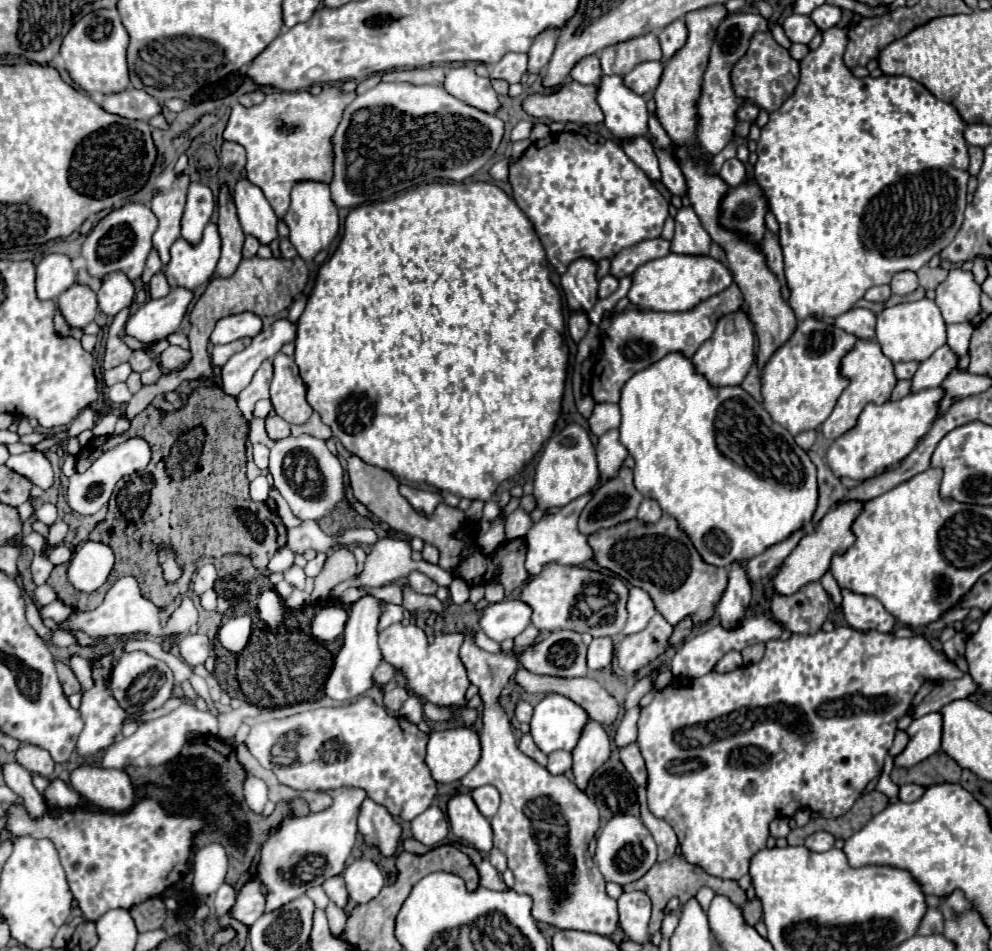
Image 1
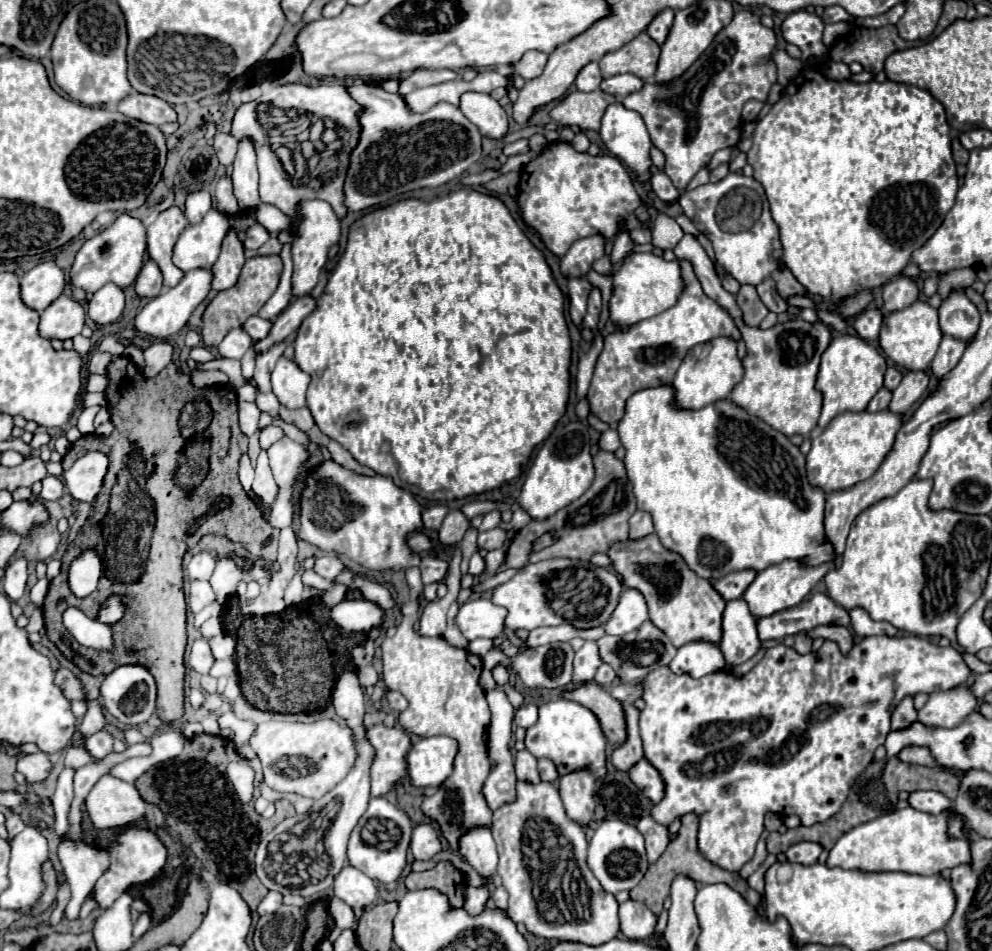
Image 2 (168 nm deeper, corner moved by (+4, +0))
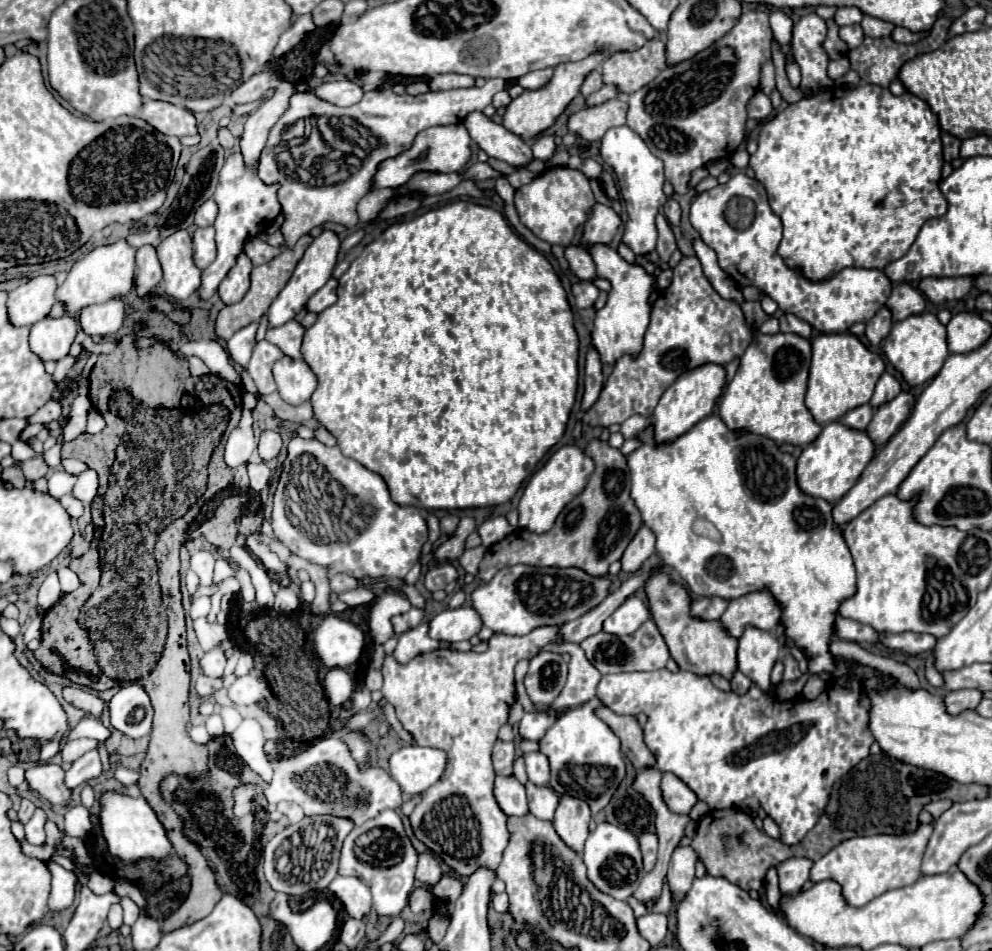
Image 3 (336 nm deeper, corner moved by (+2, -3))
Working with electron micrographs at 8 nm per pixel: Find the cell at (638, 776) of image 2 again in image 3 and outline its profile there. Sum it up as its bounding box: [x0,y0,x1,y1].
[661,773,697,815]

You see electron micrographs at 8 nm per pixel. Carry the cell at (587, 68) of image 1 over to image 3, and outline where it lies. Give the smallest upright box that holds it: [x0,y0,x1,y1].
[581,69,603,99]

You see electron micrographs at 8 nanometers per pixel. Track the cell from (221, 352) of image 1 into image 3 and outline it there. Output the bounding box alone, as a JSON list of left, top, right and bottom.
[227,323,257,365]

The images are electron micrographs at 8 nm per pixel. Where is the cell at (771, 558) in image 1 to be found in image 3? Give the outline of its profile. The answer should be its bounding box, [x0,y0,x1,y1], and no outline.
[691,595,729,619]

